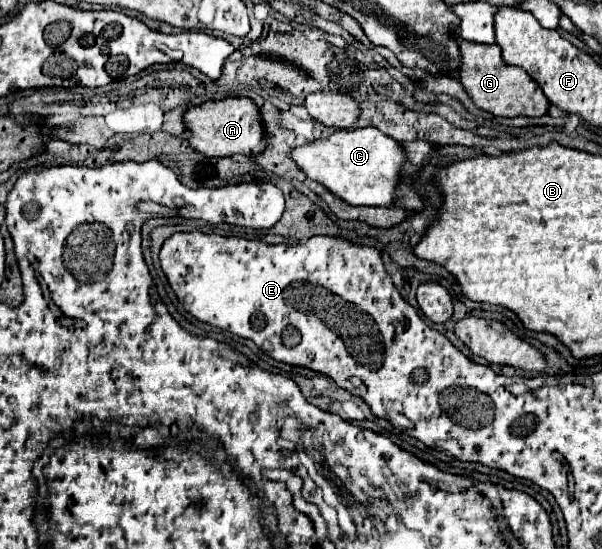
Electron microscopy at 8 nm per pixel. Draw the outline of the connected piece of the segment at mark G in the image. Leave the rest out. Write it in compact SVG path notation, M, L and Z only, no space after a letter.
M451 33L449 37L459 43L459 51L461 51L461 63L457 73L459 83L463 85L463 89L467 91L467 95L479 109L489 111L493 115L501 115L501 117L519 117L519 115L539 117L547 113L549 103L541 87L523 69L507 67L501 59L501 51L497 43L493 45L471 43L471 41L463 41L455 33Z

